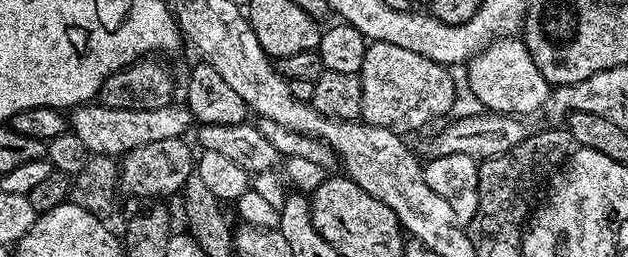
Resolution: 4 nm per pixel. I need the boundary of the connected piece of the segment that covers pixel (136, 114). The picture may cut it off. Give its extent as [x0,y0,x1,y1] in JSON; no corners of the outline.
[69,102,194,158]

